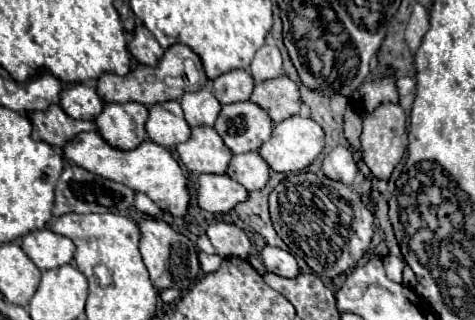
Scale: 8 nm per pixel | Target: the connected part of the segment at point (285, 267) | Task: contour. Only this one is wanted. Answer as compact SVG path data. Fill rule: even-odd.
M266 245L260 253L266 269L270 273L276 273L280 277L296 277L300 271L298 271L298 265L296 265L296 259L284 251L284 249L278 249L278 247L270 247Z

